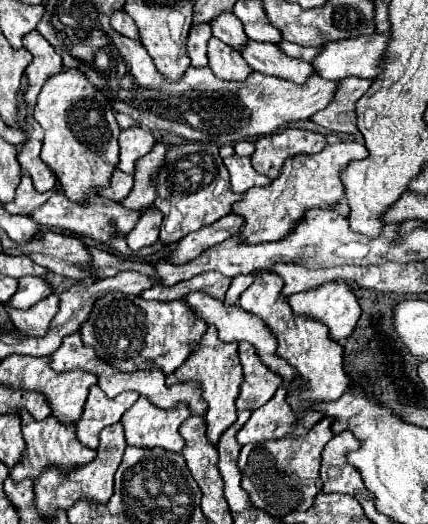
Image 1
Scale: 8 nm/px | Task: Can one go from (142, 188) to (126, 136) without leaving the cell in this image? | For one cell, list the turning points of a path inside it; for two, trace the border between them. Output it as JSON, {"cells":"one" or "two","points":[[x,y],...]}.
{"cells":"two","points":[[133,175],[136,168],[136,161],[145,156],[145,154],[148,154],[153,149],[153,146],[156,143]]}

